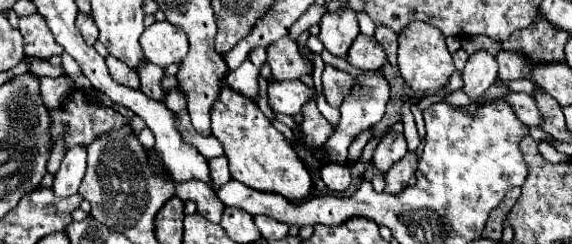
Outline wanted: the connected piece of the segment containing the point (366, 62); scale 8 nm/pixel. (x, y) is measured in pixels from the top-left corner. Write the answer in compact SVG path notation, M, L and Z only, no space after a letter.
M358 35L348 51L348 63L354 67L360 67L364 71L376 71L376 69L384 67L386 53L374 37Z

